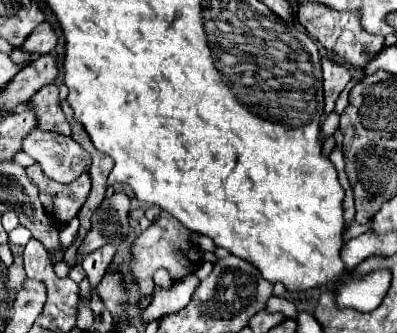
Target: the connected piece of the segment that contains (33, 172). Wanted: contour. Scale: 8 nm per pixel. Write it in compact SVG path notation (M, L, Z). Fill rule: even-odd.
M36 164L26 168L26 172L40 188L40 200L52 220L54 220L54 208L56 208L56 224L70 222L78 214L78 210L82 208L82 204L86 202L86 198L90 194L90 176L88 174L82 174L72 184L58 184L54 180L50 180Z

